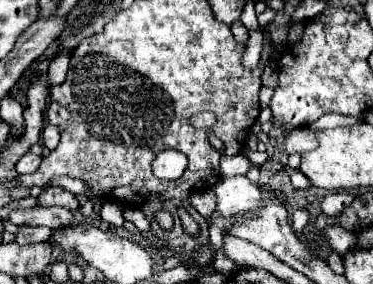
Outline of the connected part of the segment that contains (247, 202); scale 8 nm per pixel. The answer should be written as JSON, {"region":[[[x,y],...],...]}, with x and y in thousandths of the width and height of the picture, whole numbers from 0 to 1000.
{"region":[[[595,623],[574,658],[579,750],[590,764],[633,764],[702,736],[697,665],[665,623]]]}

